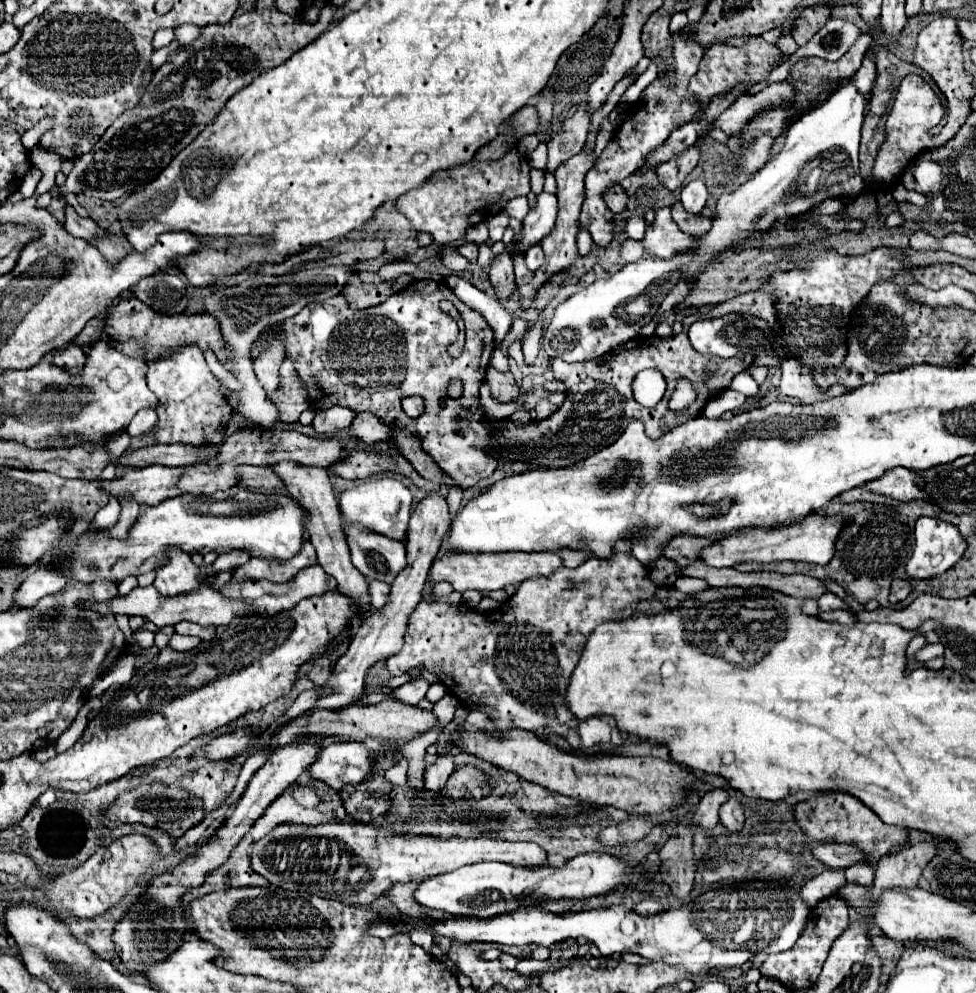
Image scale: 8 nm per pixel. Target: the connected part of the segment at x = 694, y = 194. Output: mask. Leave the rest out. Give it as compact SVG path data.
M698 179L690 181L680 191L680 201L682 201L684 209L688 209L688 213L694 213L694 215L698 215L700 209L706 205L706 197L708 197L706 185Z

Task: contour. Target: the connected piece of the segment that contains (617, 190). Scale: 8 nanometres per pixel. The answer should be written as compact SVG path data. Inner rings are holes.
M616 183L616 185L610 185L610 187L608 187L608 191L604 193L604 201L606 201L606 205L608 205L614 213L620 213L620 211L624 211L628 197L626 197L624 189Z

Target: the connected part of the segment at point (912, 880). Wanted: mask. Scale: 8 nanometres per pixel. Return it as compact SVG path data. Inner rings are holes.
M936 839L922 841L902 849L898 853L888 853L878 861L872 893L882 893L890 885L916 887L926 863L936 855Z

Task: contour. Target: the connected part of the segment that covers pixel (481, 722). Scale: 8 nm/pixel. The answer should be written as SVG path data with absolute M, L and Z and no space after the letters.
M467 708L467 710L468 714L466 724L469 727L480 729L482 731L486 731L487 733L499 733L499 731L494 727L492 720L485 713L476 711L476 709Z

